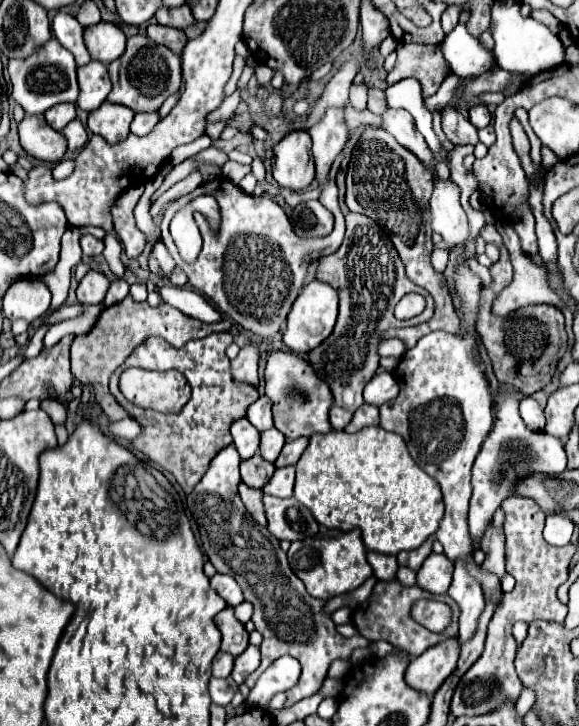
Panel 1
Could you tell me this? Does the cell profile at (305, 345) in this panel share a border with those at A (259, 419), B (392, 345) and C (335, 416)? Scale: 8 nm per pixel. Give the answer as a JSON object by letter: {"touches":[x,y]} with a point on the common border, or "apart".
{"A":"apart","B":"apart","C":"apart"}

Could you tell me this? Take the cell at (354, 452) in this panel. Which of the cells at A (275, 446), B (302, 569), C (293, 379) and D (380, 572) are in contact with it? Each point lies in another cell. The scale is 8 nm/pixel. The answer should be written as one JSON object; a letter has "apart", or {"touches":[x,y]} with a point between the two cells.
{"A":"apart","B":{"touches":[348,530]},"C":{"touches":[320,432]},"D":{"touches":[381,553]}}

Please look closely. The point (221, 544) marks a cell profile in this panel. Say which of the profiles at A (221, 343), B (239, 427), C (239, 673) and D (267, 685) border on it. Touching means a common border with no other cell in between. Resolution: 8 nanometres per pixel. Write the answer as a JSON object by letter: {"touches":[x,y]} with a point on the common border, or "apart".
{"A":{"touches":[208,466]},"B":{"touches":[237,451]},"C":{"touches":[257,666]},"D":{"touches":[274,661]}}

